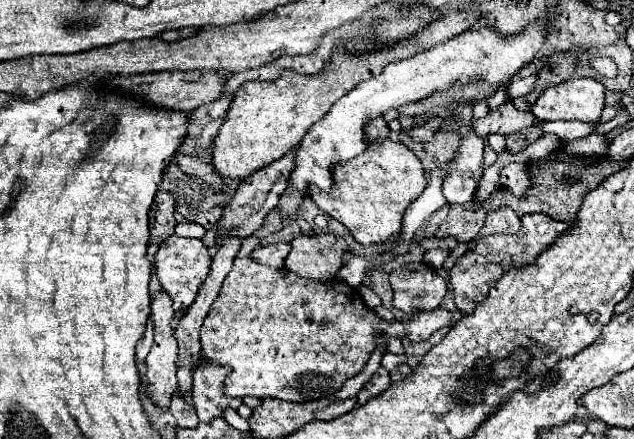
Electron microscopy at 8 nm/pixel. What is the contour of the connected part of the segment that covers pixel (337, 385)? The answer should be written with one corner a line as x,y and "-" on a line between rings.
245,237
241,251
235,257
233,269
227,273
219,297
211,305
201,325
201,355
203,359
219,365
231,365
233,373
225,381
225,395
229,397
277,397
283,401
313,401
329,397
343,387
343,383
355,377
371,353
379,347
375,333
383,333
385,343
390,338
405,338
411,343
429,339
435,331
451,327
453,313
439,305
433,311
419,311
405,321
387,321
371,311
357,289
339,281
311,281
299,277
287,269
273,269
259,265
251,259
251,251
259,245
259,239

